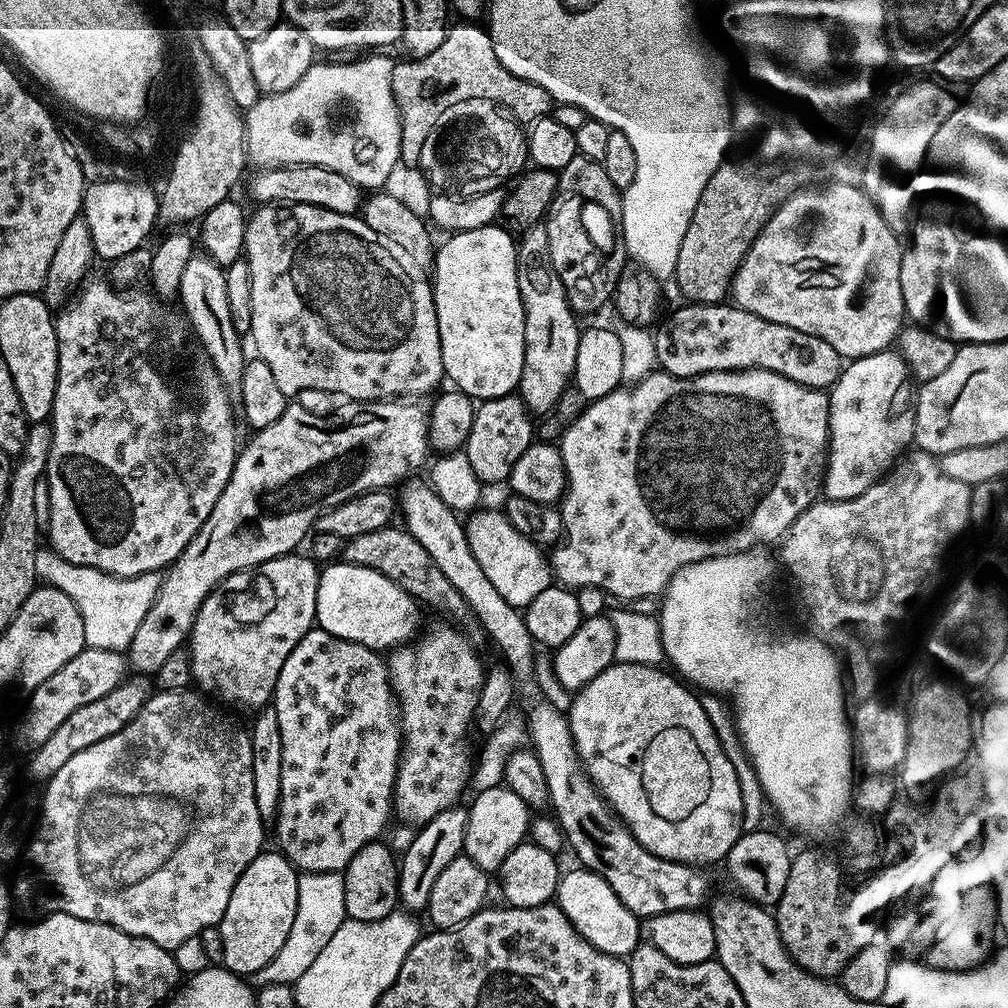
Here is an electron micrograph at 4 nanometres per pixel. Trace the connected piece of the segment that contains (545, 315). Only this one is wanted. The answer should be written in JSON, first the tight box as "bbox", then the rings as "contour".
{"bbox":[516,223,581,414],"contour":[[[543,223],[527,228],[516,246],[516,277],[520,300],[524,303],[524,361],[518,395],[529,413],[548,414],[558,398],[569,391],[576,371],[581,327],[566,298],[566,290],[552,269],[548,235]]]}

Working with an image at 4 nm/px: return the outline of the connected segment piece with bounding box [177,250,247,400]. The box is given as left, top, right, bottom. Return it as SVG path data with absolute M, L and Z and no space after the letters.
M193 251L182 272L177 295L199 342L210 358L209 365L218 374L229 397L238 400L241 396L242 375L245 374L247 359L242 350L241 335L230 319L225 269L214 263L206 252Z

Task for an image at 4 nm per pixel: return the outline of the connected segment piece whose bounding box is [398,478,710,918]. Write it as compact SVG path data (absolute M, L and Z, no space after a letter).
M409 479L398 492L398 512L403 517L403 527L418 540L450 585L469 603L487 639L493 645L496 643L497 650L504 655L503 663L512 676L519 699L521 696L526 703L532 704L526 717L527 739L544 775L551 815L564 831L570 852L572 848L583 867L603 878L610 890L618 894L620 901L637 918L687 908L703 909L710 900L708 880L700 873L703 871L691 864L670 862L650 854L650 850L638 843L620 817L609 808L608 801L600 795L572 744L567 715L561 709L559 712L550 701L540 700L536 693L536 656L532 653L534 641L530 630L526 630L523 611L506 602L494 590L482 567L478 566L461 517L439 499L429 483L416 479Z

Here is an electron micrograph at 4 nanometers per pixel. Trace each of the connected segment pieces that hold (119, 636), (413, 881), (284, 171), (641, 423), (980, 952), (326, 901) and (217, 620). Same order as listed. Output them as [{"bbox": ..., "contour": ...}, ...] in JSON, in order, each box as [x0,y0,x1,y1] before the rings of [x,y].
[{"bbox":[34,546,162,652],"contour":[[[51,546],[37,548],[34,570],[47,587],[62,590],[62,594],[66,594],[74,602],[74,606],[78,606],[78,614],[82,614],[85,645],[116,652],[127,649],[134,638],[134,630],[138,630],[142,618],[146,618],[146,610],[150,610],[162,579],[160,572],[113,576],[112,573],[100,572],[97,568],[71,564],[57,556]]]},{"bbox":[398,806,468,914],"contour":[[[453,806],[442,810],[425,824],[419,825],[416,837],[408,844],[408,849],[398,860],[398,900],[409,913],[420,914],[428,907],[430,890],[438,880],[438,874],[454,862],[454,858],[464,851],[464,835],[468,825],[468,808]]]},{"bbox":[248,165,362,216],"contour":[[[320,165],[266,168],[257,171],[256,174],[257,176],[248,184],[248,192],[257,200],[255,203],[260,206],[309,204],[351,216],[362,204],[362,192],[359,187],[344,178],[342,174],[331,172]]]},{"bbox":[550,369,828,602],"contour":[[[766,369],[706,373],[698,377],[674,377],[668,372],[653,370],[649,376],[643,376],[631,386],[615,388],[610,394],[591,401],[581,412],[575,413],[569,419],[568,425],[564,427],[564,432],[558,437],[558,449],[568,482],[564,490],[564,495],[558,504],[560,517],[564,524],[562,539],[551,549],[551,552],[553,551],[552,554],[550,553],[550,565],[553,577],[563,587],[573,590],[582,587],[600,588],[609,597],[613,598],[613,596],[617,596],[620,602],[628,602],[624,600],[648,600],[651,596],[659,597],[664,589],[668,587],[670,578],[674,578],[674,574],[682,566],[693,564],[694,562],[702,562],[711,556],[729,556],[735,552],[747,552],[755,549],[757,546],[764,546],[767,540],[773,540],[773,542],[779,541],[787,533],[788,527],[821,495],[824,482],[824,466],[828,463],[828,392],[819,388],[808,388],[806,385],[800,385],[798,382],[779,376],[778,373],[767,372]]]},{"bbox":[922,883,998,972],"contour":[[[987,883],[963,889],[958,909],[959,916],[952,929],[950,926],[947,930],[941,931],[936,941],[924,951],[922,960],[929,968],[947,972],[965,972],[983,964],[992,955],[994,951],[992,939],[998,936],[998,921],[996,919],[996,893]]]},{"bbox":[258,872,346,985],"contour":[[[306,872],[300,876],[298,882],[298,908],[294,914],[294,924],[290,926],[290,934],[286,934],[286,942],[282,948],[270,958],[266,966],[258,973],[261,985],[287,984],[295,985],[298,978],[302,978],[306,966],[318,958],[322,946],[330,942],[334,930],[342,926],[346,919],[344,910],[344,878],[339,872]]]},{"bbox":[186,554,317,710],"contour":[[[307,554],[279,556],[227,576],[202,602],[192,635],[186,641],[195,687],[224,706],[233,704],[251,710],[265,707],[273,699],[282,662],[286,662],[290,650],[314,627],[317,579],[317,561]]]}]

